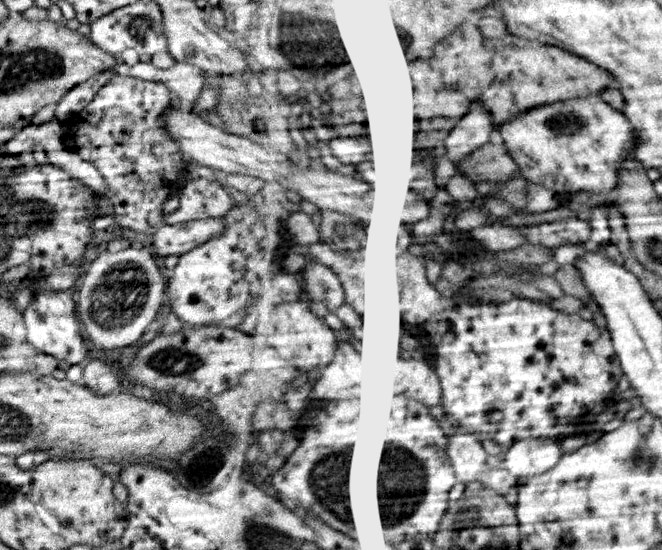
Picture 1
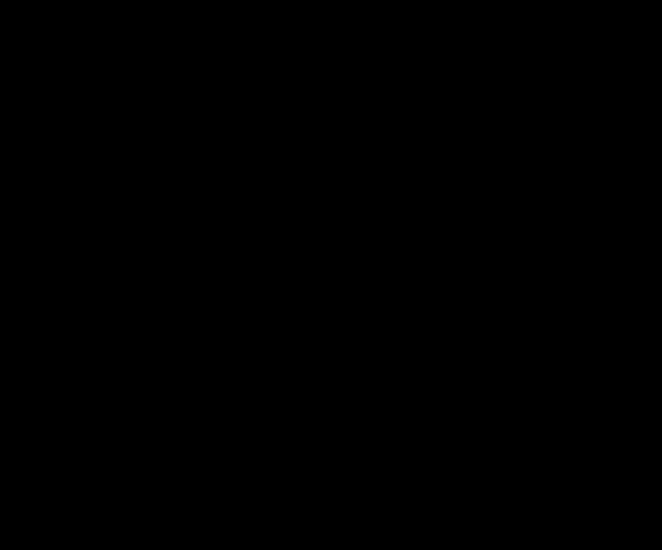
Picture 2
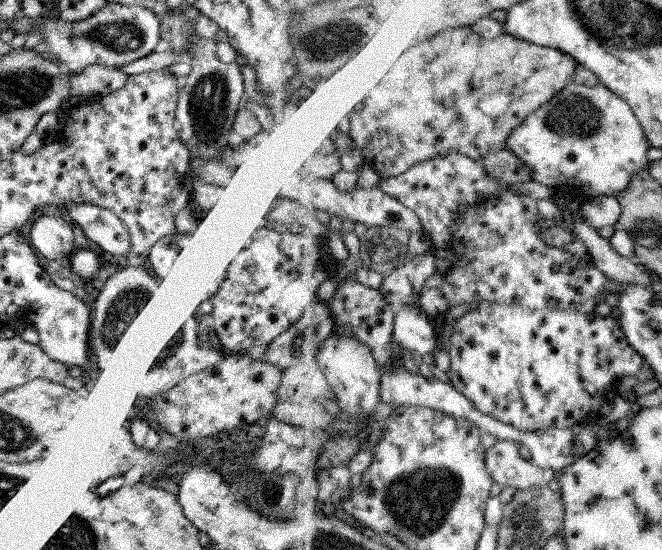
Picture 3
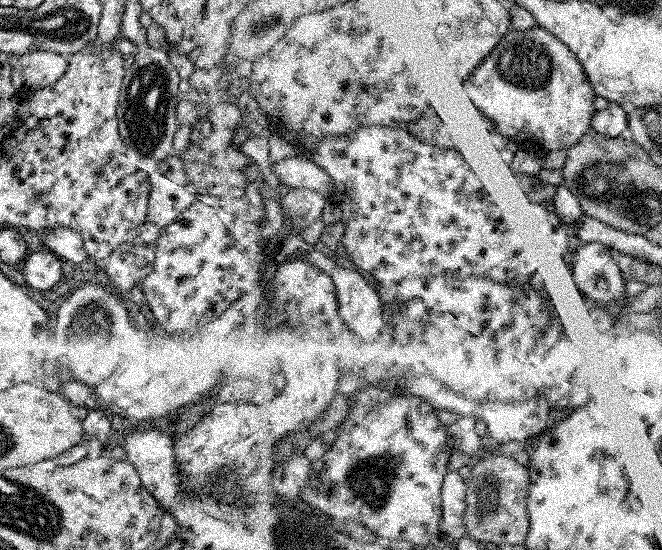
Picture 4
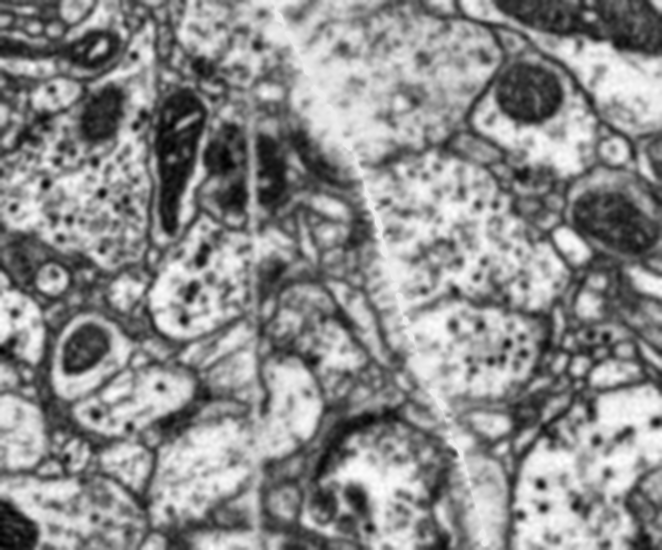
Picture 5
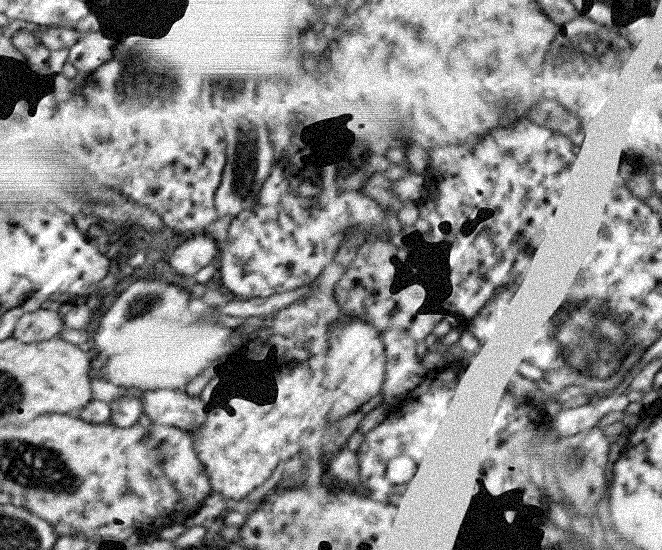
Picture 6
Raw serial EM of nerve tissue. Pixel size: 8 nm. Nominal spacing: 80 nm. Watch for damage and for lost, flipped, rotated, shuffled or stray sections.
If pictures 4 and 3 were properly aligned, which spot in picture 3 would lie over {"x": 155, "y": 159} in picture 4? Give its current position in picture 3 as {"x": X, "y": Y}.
{"x": 212, "y": 168}

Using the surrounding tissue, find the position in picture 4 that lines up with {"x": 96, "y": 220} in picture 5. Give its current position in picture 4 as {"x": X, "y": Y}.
{"x": 85, "y": 210}

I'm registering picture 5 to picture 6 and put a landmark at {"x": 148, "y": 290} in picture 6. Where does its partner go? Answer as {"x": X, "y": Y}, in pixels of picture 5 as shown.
{"x": 81, "y": 337}

